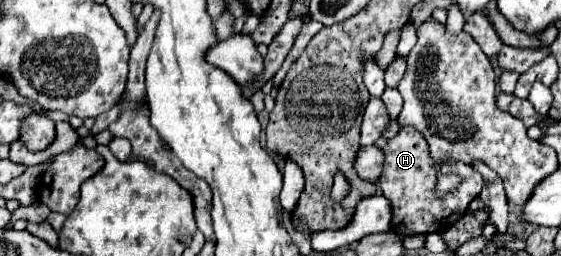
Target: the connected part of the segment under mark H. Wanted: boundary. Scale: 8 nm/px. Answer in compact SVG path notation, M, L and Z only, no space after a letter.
M403 127L393 139L389 139L389 143L381 151L385 153L385 163L383 173L379 177L379 187L393 209L391 231L403 237L419 233L441 233L449 229L449 225L453 225L457 219L465 215L469 203L483 189L483 177L471 165L463 165L463 161L439 161L439 169L443 173L459 173L463 181L457 191L437 199L433 193L437 183L435 161L431 161L425 137L415 127Z

